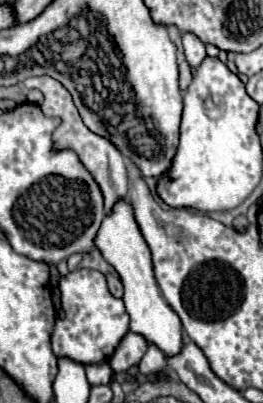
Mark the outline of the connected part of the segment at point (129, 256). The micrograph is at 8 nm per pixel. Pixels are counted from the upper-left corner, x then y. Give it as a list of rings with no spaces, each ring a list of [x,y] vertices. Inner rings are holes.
[[[119,200],[113,208],[111,216],[105,216],[95,246],[103,252],[107,262],[119,272],[121,282],[125,286],[123,302],[127,308],[127,314],[131,316],[131,332],[137,332],[145,336],[147,342],[155,342],[165,354],[173,356],[183,346],[183,330],[179,316],[171,310],[171,306],[165,302],[165,298],[159,292],[159,286],[153,276],[151,266],[151,252],[147,244],[143,242],[143,236],[139,234],[139,226],[135,222],[131,204],[125,200]]]

